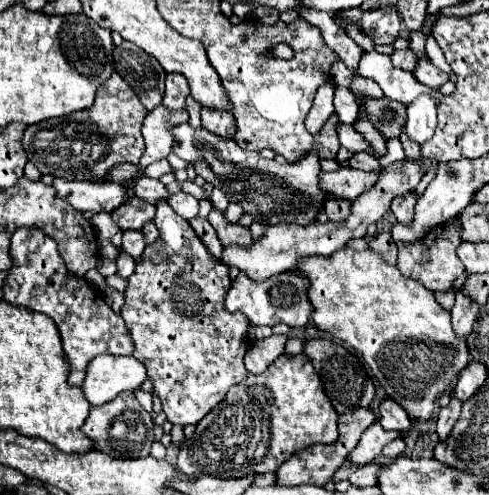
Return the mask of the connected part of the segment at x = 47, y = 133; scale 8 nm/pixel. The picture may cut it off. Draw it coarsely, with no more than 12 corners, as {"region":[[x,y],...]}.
{"region":[[118,74],[94,108],[32,124],[42,174],[102,178],[138,164],[148,110]]}

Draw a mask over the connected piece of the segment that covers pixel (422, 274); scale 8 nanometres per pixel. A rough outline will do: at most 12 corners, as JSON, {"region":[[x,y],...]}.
{"region":[[454,224],[398,244],[398,268],[432,292],[465,272]]}

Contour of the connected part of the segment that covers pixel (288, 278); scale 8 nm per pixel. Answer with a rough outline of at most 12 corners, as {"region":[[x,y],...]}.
{"region":[[306,276],[232,282],[226,310],[250,324],[306,326]]}

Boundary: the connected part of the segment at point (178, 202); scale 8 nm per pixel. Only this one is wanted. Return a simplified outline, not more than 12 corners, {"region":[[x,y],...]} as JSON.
{"region":[[178,192],[168,198],[172,210],[186,220],[198,216],[198,200]]}

